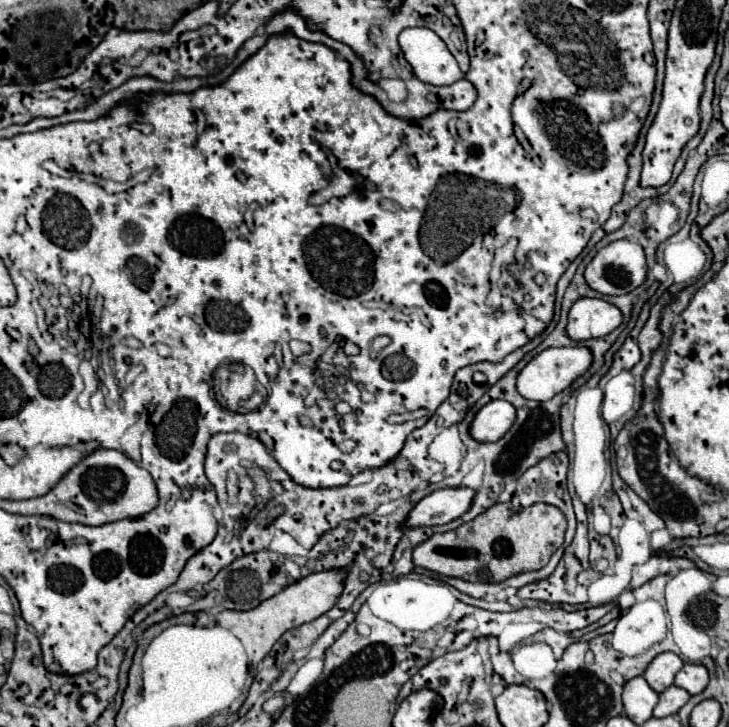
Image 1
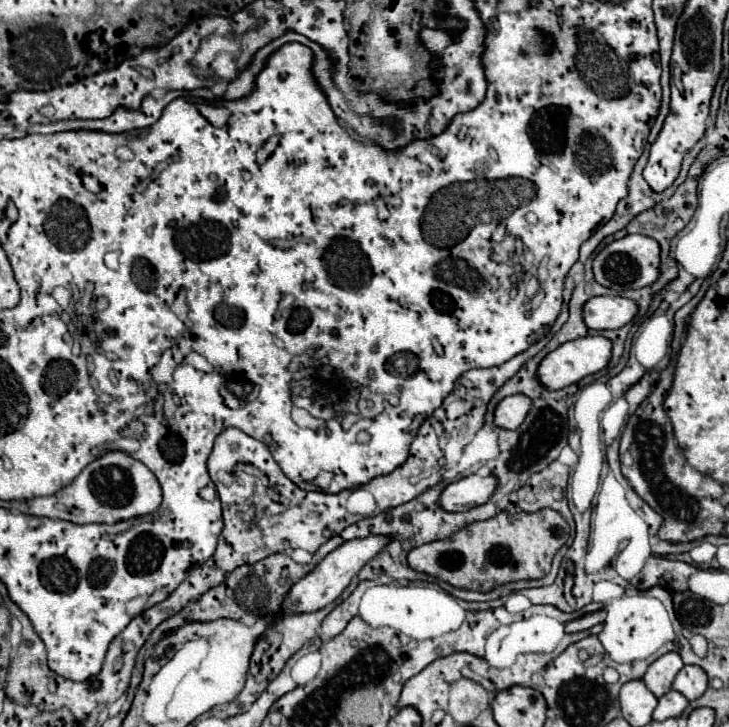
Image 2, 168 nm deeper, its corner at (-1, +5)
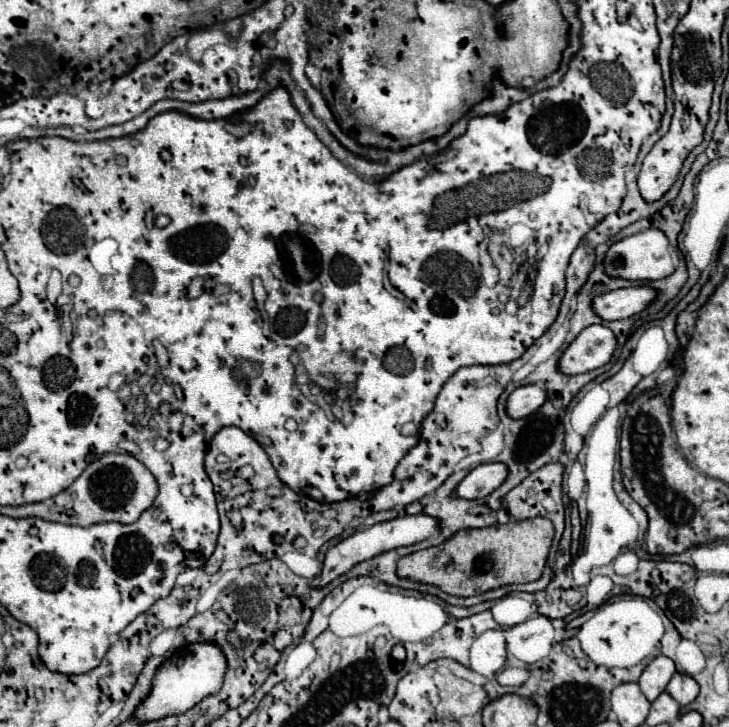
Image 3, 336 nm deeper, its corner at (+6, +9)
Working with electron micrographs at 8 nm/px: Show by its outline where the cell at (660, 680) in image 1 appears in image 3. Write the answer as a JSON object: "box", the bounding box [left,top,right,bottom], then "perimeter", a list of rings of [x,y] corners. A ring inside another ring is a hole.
{"box":[640,655,676,701],"perimeter":[[[658,655],[656,659],[650,661],[650,665],[644,669],[644,673],[640,675],[640,689],[646,695],[648,701],[654,701],[668,685],[668,681],[672,679],[672,675],[676,673],[676,665],[672,659]]]}

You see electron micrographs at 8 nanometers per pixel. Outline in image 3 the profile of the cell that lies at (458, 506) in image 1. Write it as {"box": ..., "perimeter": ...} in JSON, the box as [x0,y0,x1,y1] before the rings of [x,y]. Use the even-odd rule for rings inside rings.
{"box":[456,463,508,499],"perimeter":[[[484,463],[466,475],[466,479],[458,485],[456,493],[462,499],[480,499],[498,489],[506,477],[508,467],[504,463]]]}

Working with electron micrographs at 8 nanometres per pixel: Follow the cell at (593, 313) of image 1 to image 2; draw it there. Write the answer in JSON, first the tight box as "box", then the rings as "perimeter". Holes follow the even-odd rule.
{"box":[583,297,637,329],"perimeter":[[[591,297],[583,305],[583,321],[589,329],[619,329],[637,313],[637,305],[623,297]]]}

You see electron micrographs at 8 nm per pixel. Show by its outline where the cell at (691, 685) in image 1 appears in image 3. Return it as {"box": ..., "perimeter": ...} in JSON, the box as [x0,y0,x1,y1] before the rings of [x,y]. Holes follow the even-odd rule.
{"box":[666,673,698,705],"perimeter":[[[676,673],[670,679],[670,683],[666,687],[666,693],[670,697],[674,697],[680,705],[688,705],[698,697],[698,683],[686,673]]]}

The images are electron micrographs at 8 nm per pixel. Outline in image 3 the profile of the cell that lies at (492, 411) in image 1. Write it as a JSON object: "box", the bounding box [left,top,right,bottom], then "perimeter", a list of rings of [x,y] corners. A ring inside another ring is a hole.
{"box":[506,383,546,419],"perimeter":[[[536,383],[524,385],[524,387],[516,387],[510,393],[506,401],[506,411],[512,419],[520,419],[536,413],[544,403],[546,403],[546,389],[542,385]]]}

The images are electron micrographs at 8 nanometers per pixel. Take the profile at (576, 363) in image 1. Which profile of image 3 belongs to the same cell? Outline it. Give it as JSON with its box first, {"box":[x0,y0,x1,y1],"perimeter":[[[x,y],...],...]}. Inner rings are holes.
{"box":[560,325,618,375],"perimeter":[[[590,325],[564,351],[560,367],[566,371],[566,375],[588,373],[604,367],[612,359],[616,345],[618,341],[614,331],[604,325]]]}

